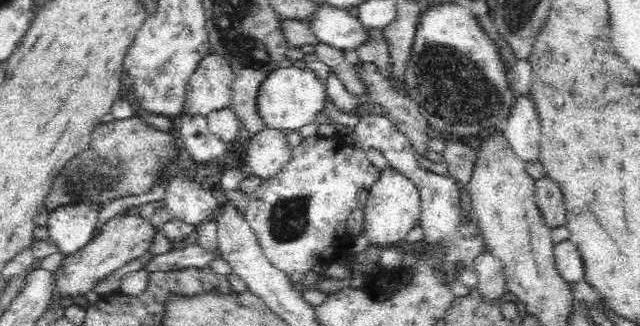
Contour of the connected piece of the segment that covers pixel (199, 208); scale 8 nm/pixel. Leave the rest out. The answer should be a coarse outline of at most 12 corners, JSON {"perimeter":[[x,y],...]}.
{"perimeter":[[180,173],[165,182],[168,213],[192,225],[216,218],[218,200]]}

